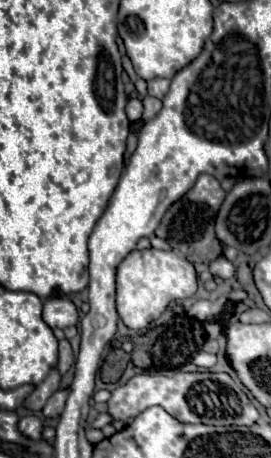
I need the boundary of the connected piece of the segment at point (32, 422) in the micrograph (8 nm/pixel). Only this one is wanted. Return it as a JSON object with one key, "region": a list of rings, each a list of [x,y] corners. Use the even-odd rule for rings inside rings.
{"region":[[[26,415],[20,419],[20,433],[24,433],[26,437],[30,439],[40,439],[42,437],[42,429],[44,429],[44,423],[38,415]]]}

